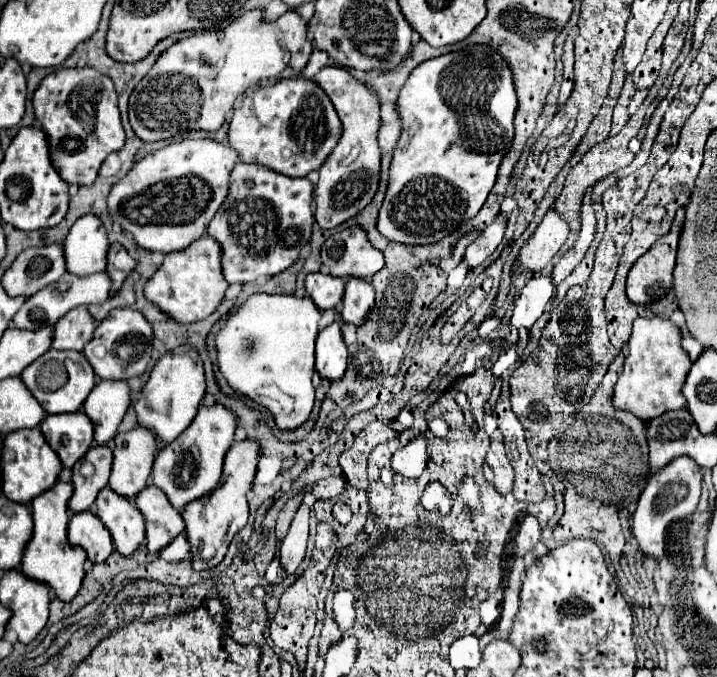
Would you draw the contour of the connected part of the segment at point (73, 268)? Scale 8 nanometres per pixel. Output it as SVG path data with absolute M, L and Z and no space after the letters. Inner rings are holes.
M86 215L72 225L64 243L66 271L88 277L104 271L104 255L108 253L106 229L96 215Z

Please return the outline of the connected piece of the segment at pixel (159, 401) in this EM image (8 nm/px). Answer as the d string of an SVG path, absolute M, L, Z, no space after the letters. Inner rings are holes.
M182 345L166 353L154 365L150 379L146 381L146 385L140 391L140 397L134 403L138 425L150 429L162 445L170 445L192 423L198 405L204 397L204 391L206 391L206 379L200 355L190 345Z

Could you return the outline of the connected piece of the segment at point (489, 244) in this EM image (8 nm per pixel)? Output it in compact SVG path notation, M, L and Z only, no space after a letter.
M496 215L496 219L482 231L482 235L466 249L464 261L468 263L470 269L478 267L494 253L494 249L504 239L504 231L506 231L506 219L502 215Z

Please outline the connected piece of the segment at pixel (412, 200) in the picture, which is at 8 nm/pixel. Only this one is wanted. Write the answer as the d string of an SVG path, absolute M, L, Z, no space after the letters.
M486 45L448 53L412 71L400 91L396 111L402 121L402 133L392 153L388 191L376 227L382 237L394 243L432 245L472 219L494 187L498 165L514 139L512 119L516 113L516 91L512 87L512 73L504 59Z

